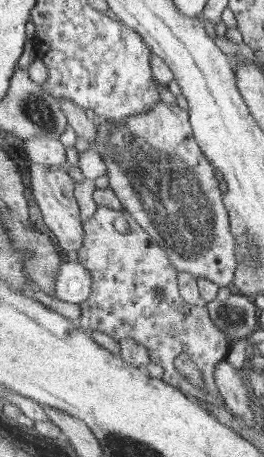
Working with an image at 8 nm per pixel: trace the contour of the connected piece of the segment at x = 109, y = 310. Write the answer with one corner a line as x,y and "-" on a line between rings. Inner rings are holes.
99,205
95,215
84,222
85,243
78,250
78,261
88,270
92,271
94,284
90,298
80,304
81,315
77,321
78,325
88,333
92,331
102,332
116,341
122,339
136,339
143,344
151,354
151,362
163,368
162,378
171,385
178,388
180,384
180,371
175,365
177,356
188,353
196,356
196,360
202,362
202,372
206,378
208,390
200,392
200,398
206,398
208,403
216,406
223,406
228,410
222,393
218,390
215,372
217,364
226,360
230,352
231,340
217,326
211,315
204,313
199,307
194,307
178,292
177,268
166,252
165,247
154,238
144,227
138,224
137,220
126,210
117,211
110,207

